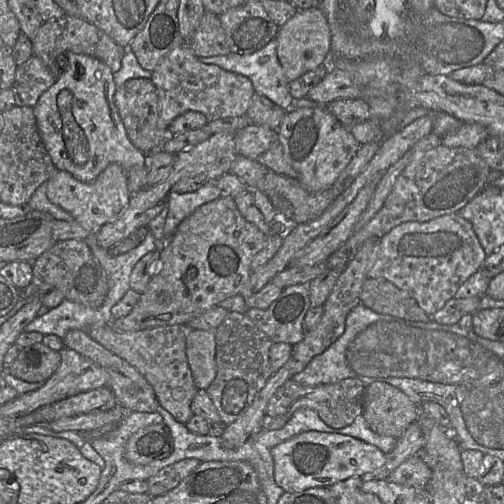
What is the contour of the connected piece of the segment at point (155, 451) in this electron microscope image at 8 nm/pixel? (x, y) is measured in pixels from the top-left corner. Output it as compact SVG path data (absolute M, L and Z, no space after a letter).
M164 424L144 427L130 436L126 444L125 458L134 465L147 465L171 455L173 438Z

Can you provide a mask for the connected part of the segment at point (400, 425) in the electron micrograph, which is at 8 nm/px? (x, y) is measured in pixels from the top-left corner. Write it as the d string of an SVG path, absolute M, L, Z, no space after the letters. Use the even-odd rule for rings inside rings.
M378 381L364 390L362 416L373 432L397 440L417 421L420 411L419 405L399 388Z

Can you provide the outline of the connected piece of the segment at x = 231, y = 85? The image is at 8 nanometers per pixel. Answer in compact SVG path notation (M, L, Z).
M188 44L170 51L152 71L159 101L160 127L168 130L173 120L187 111L204 114L208 121L246 115L255 89L249 78L199 60Z

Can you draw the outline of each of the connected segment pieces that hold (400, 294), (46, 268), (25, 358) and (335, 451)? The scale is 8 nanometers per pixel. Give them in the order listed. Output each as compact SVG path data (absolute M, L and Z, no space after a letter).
M367 278L362 286L360 301L360 304L380 314L415 322L432 320L406 291L385 279Z
M70 239L56 242L32 262L36 294L59 290L65 299L89 308L100 307L108 293L108 279L104 268L84 240Z
M41 342L21 349L15 361L6 368L9 374L23 381L46 382L57 371L60 363L60 352Z
M309 430L302 432L271 450L274 479L285 492L301 492L308 488L328 487L350 477L362 477L382 467L385 454L376 446L358 438Z

